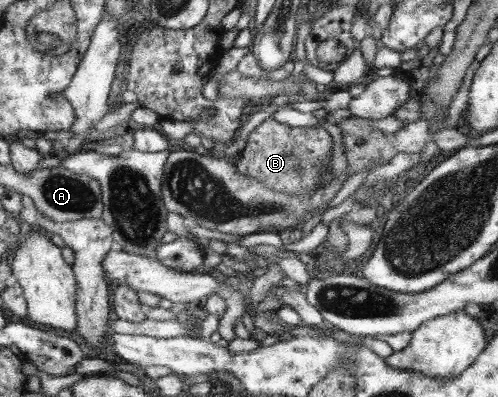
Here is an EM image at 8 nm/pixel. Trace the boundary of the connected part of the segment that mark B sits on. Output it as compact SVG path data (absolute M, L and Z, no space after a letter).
M271 115L258 125L246 141L246 147L238 154L239 171L258 179L272 191L284 191L288 195L307 195L320 182L322 167L328 165L332 155L333 140L322 127L288 127L275 121Z

